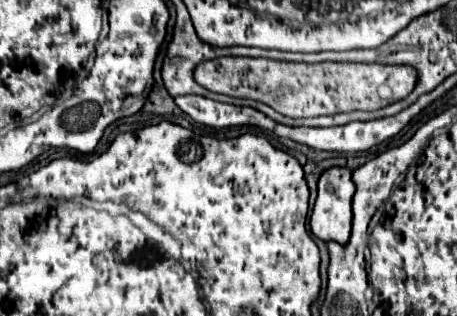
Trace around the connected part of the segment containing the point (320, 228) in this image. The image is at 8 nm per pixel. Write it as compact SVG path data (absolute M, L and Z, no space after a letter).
M332 167L322 173L318 181L318 199L310 217L310 229L318 239L322 239L324 243L348 243L352 223L352 195L354 183L350 169Z

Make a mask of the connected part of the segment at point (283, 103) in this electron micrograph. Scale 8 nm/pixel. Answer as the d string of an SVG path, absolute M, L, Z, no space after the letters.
M220 57L198 63L194 69L194 81L212 93L266 103L286 117L318 117L350 111L376 111L390 103L396 103L414 91L418 83L418 71L408 65L366 65L366 63L298 65L270 59Z

